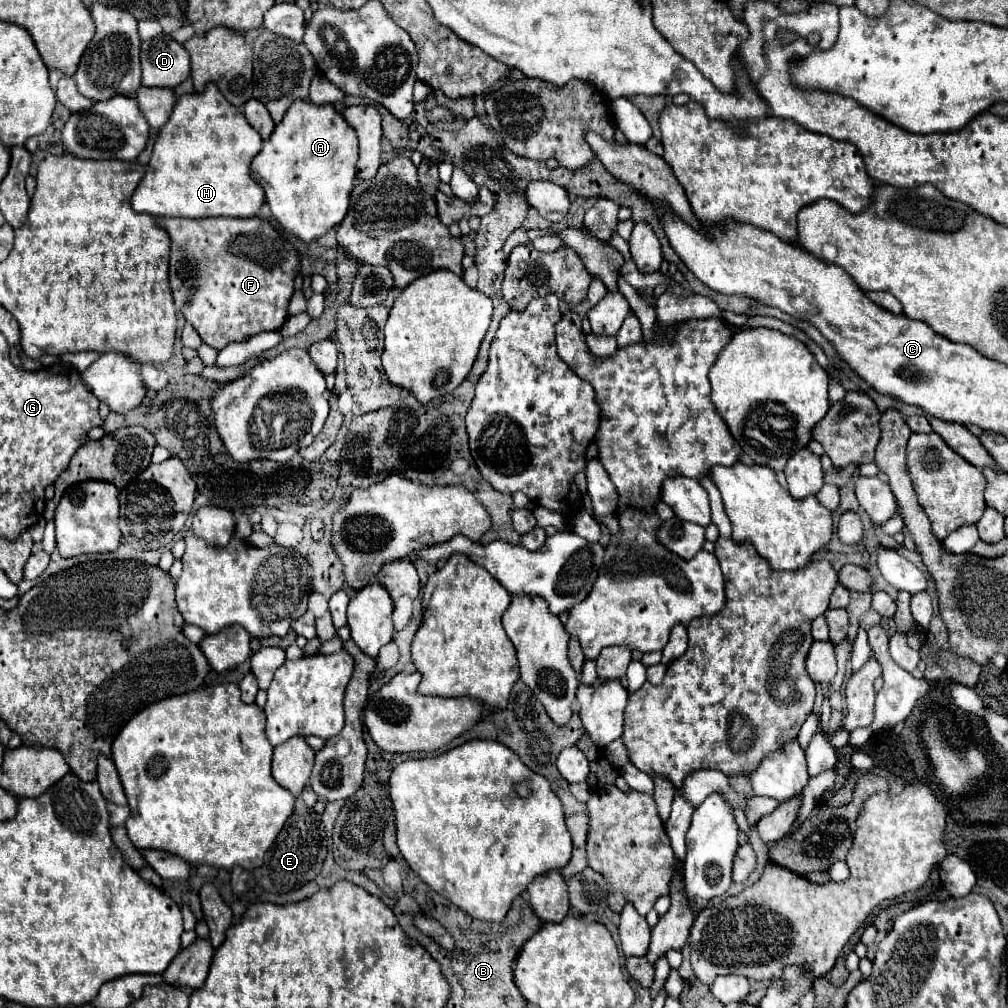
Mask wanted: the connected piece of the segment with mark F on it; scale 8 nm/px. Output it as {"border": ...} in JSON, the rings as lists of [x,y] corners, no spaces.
{"border":[[[254,216],[252,220],[162,220],[162,228],[172,240],[174,304],[206,344],[222,350],[228,342],[282,326],[300,262],[294,246],[272,224]]]}

